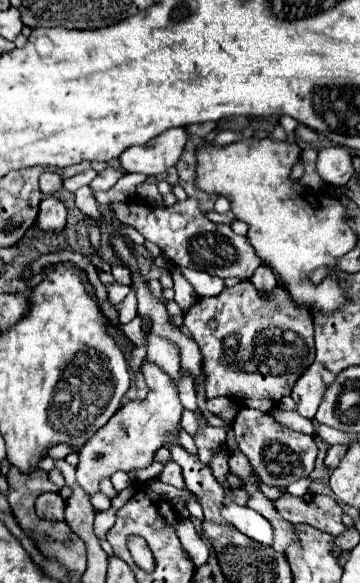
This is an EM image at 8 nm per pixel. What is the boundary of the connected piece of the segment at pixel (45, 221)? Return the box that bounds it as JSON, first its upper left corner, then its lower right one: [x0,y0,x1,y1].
[36,197,66,233]

